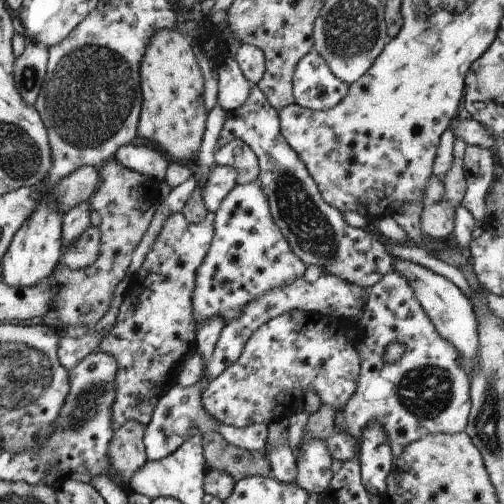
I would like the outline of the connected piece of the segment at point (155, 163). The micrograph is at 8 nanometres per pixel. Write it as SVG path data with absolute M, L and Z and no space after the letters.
M132 142L120 146L116 150L114 158L122 166L140 172L144 176L150 176L150 178L156 179L158 182L165 180L166 168L172 162L156 147L149 148L146 145L136 145Z

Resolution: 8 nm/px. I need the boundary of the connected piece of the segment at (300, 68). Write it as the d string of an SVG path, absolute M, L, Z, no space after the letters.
M314 49L298 62L293 74L295 104L308 110L334 108L348 94L348 88L349 84L336 78Z

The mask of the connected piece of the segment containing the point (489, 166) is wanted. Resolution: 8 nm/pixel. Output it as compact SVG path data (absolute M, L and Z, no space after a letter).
M466 145L463 171L467 189L461 205L472 213L478 225L485 221L485 198L498 172L495 158L496 152L493 149Z

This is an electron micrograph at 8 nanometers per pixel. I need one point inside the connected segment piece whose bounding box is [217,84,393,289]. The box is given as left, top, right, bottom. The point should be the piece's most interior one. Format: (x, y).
(317, 232)

